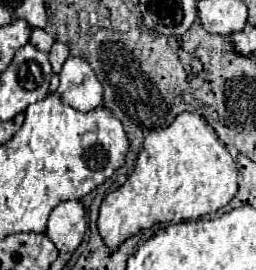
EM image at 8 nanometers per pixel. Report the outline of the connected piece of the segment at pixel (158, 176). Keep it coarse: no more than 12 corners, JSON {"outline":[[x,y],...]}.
{"outline":[[198,112],[146,136],[100,206],[116,250],[238,194],[238,168]]}

